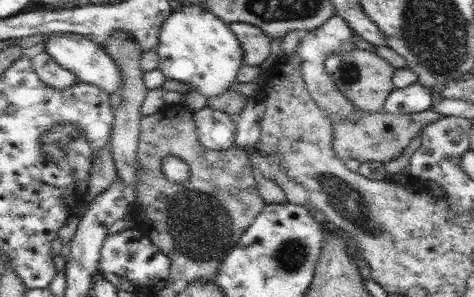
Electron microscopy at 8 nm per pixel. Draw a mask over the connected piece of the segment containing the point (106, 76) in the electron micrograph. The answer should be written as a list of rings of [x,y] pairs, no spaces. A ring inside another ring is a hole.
[[[59,33],[56,36],[50,36],[43,43],[46,44],[45,50],[48,54],[58,64],[73,72],[78,77],[79,82],[98,85],[108,94],[118,92],[118,89],[122,87],[122,70],[102,45],[76,33]]]

